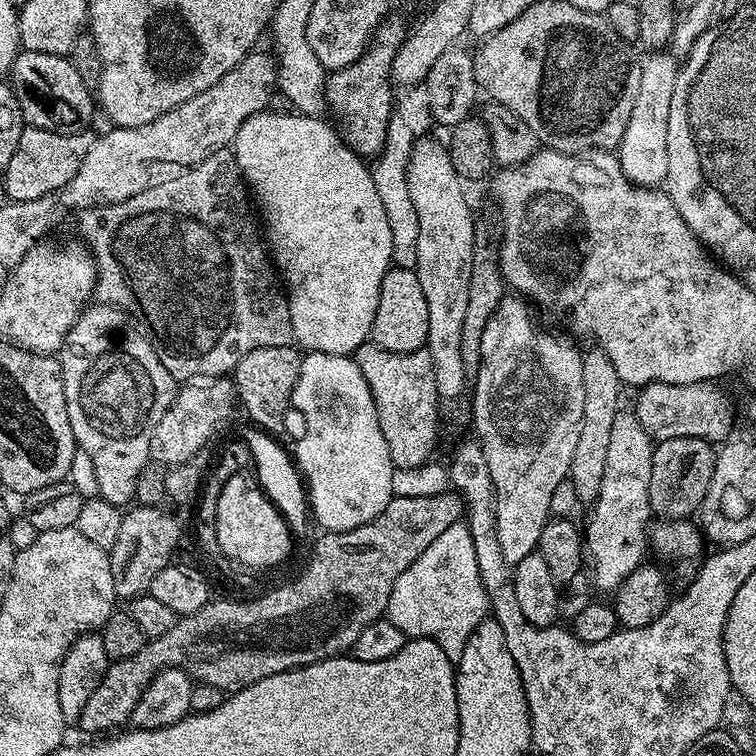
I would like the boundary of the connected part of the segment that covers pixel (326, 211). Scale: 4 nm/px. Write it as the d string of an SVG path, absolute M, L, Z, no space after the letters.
M259 112L242 122L234 151L240 173L258 209L275 267L288 275L286 292L292 306L293 341L305 353L352 354L372 335L372 313L378 310L381 279L386 278L393 262L386 210L380 208L380 199L373 189L372 168L364 168L365 161L334 134L333 125L325 120L320 116L288 112Z

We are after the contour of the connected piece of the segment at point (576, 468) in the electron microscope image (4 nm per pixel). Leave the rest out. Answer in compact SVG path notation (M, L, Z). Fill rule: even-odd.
M597 348L583 353L582 378L585 387L585 401L582 406L582 422L579 426L577 447L570 462L568 477L574 486L579 503L591 504L600 493L603 471L606 470L607 446L610 442L611 425L621 409L620 388L622 382L606 354Z

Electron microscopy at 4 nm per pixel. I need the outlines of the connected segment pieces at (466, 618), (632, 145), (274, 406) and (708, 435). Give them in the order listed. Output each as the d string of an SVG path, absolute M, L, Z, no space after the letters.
M461 522L450 526L450 530L442 530L442 534L438 534L438 538L434 538L434 542L430 542L422 554L418 554L410 570L406 570L406 574L394 582L386 619L394 622L405 637L424 636L427 640L438 642L438 646L442 646L442 650L446 650L449 658L456 662L462 650L466 650L470 634L474 634L489 612L488 592L478 574L474 538L467 523Z
M671 51L654 52L647 58L648 61L640 64L638 98L634 98L634 110L630 110L630 122L626 122L626 134L622 134L618 149L624 177L639 188L655 188L667 181L666 122L670 118L670 94L674 94L678 71L677 57Z
M266 346L250 350L242 362L238 362L234 373L234 387L239 403L244 403L253 425L269 434L279 434L284 428L284 415L290 412L292 391L298 382L302 356L292 346Z
M654 382L639 389L634 411L642 430L659 442L670 438L702 438L709 442L724 442L733 435L732 404L722 389L715 383L667 384Z

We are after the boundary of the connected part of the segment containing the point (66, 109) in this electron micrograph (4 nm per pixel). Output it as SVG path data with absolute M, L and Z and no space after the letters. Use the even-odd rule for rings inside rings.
M19 51L16 60L10 69L10 83L12 91L16 93L16 101L20 107L25 121L33 128L62 132L65 134L80 134L92 120L92 104L94 108L94 96L90 93L90 86L82 82L82 74L74 70L71 59L68 56L55 56L54 54L38 54L37 52Z

